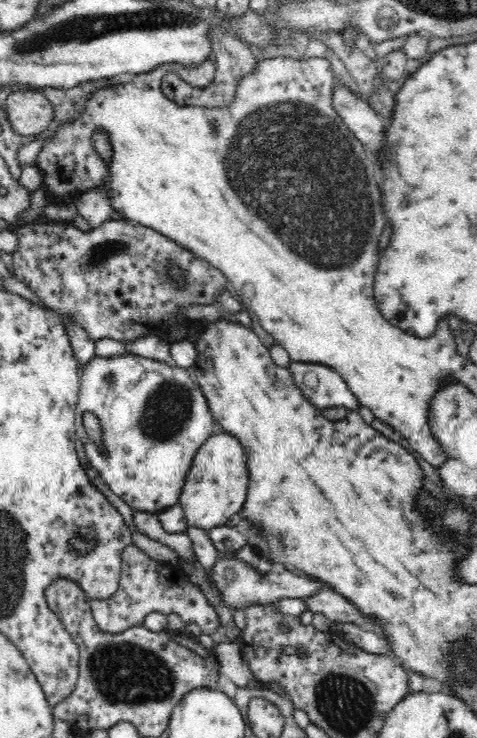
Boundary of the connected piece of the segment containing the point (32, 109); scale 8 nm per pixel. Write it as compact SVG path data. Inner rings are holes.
M18 89L11 92L5 107L12 131L23 137L46 130L53 120L52 104L37 91Z

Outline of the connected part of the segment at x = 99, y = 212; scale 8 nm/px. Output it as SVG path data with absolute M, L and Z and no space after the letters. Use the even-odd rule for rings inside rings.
M102 189L80 195L75 200L75 207L77 215L86 220L91 227L90 230L100 228L104 222L110 221L115 213L106 193L102 193Z

